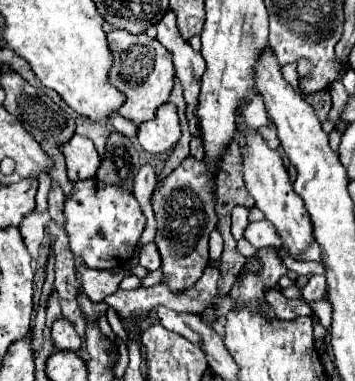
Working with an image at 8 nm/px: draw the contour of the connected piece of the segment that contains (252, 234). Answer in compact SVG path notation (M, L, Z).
M260 220L260 222L250 222L244 238L254 246L254 248L266 248L266 246L274 246L280 248L280 238L274 230L274 226L268 220Z

